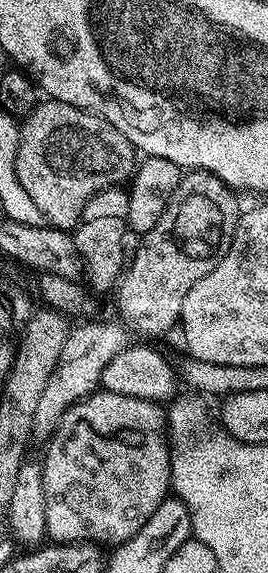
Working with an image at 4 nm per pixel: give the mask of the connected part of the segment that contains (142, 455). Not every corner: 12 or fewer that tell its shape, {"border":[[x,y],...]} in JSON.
{"border":[[104,388],[44,447],[46,535],[126,542],[170,497],[167,414]]}

